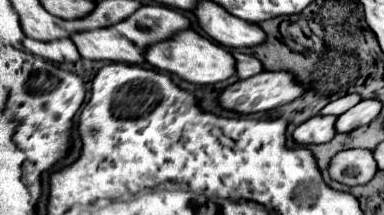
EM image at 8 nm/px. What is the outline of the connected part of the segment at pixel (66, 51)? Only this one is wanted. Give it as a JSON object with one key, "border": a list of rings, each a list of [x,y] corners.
{"border":[[[28,38],[28,42],[24,42],[24,48],[28,52],[32,52],[36,56],[42,56],[46,60],[52,60],[56,64],[78,62],[80,60],[80,52],[78,52],[76,44],[70,38],[56,40],[56,42],[40,42],[40,40]]]}

